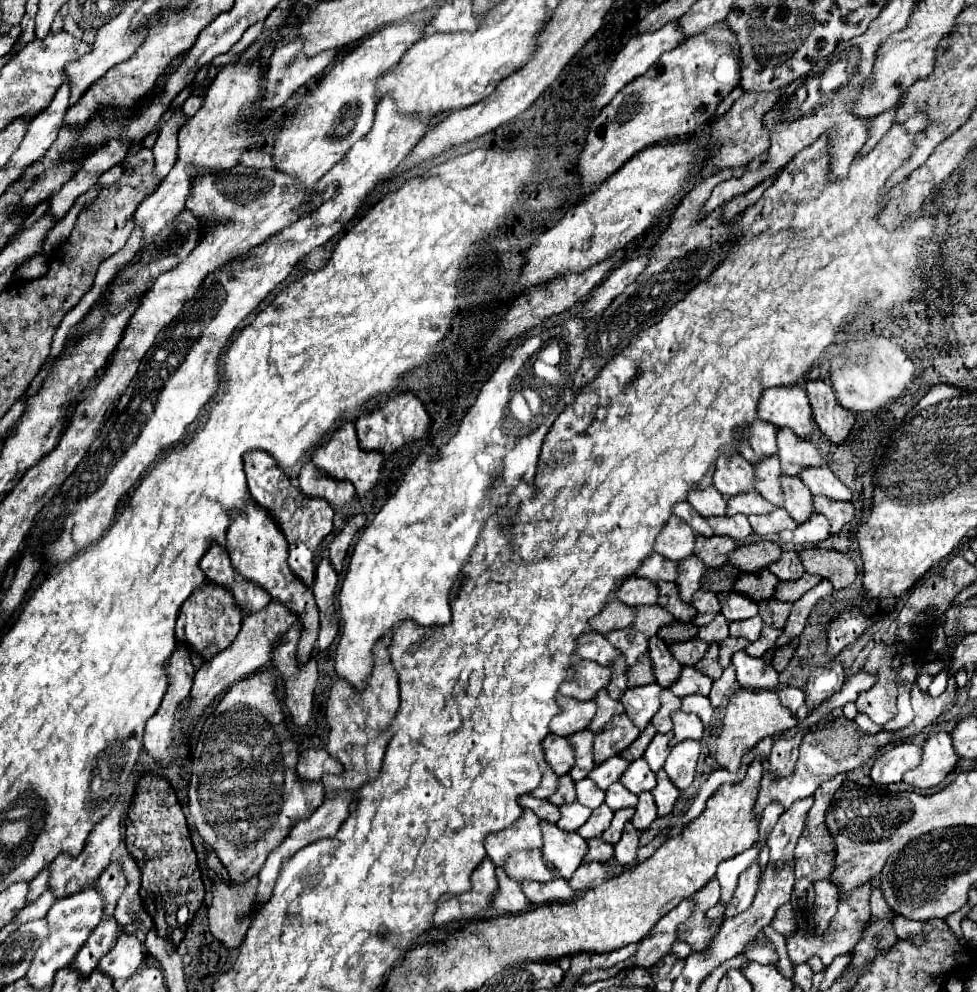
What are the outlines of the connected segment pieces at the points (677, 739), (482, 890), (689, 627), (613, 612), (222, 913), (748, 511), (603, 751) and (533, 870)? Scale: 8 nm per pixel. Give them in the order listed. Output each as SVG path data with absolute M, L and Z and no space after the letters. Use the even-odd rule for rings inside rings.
M675 711L671 715L673 721L673 733L675 737L671 739L671 747L685 741L685 739L701 739L703 737L703 723L695 713L685 713L685 711Z
M483 859L483 863L473 871L471 875L473 889L469 893L463 893L459 897L453 897L445 905L441 905L433 917L435 925L447 925L453 921L467 921L475 917L483 917L493 903L493 897L497 895L499 883L495 877L495 865L491 859Z
M675 621L667 627L661 627L657 631L657 637L663 639L667 645L673 645L677 641L689 641L693 637L697 637L697 631L699 627L695 623L681 623L681 621Z
M613 599L605 605L605 609L595 615L589 625L591 629L607 635L609 631L615 631L615 629L625 629L625 627L631 627L635 621L635 609L633 607L627 607L625 603Z
M207 853L207 867L209 869L209 877L213 881L211 891L213 891L213 903L209 907L209 931L215 939L219 939L227 949L237 949L243 943L243 937L251 925L251 909L257 901L257 879L247 881L243 887L235 887L229 881L229 875L223 867L223 863L215 857L215 853Z
M749 491L747 495L735 495L727 499L727 515L767 515L771 513L775 507L773 503L767 503L767 499L763 499L757 491Z
M617 715L603 733L595 737L595 763L603 763L609 757L621 755L637 737L639 729L631 723L627 715Z
M539 849L513 853L509 857L509 861L505 863L505 871L507 871L509 879L515 879L517 883L523 883L527 879L545 883L545 881L551 881L553 879L553 873L543 863L543 857L541 857L541 851Z

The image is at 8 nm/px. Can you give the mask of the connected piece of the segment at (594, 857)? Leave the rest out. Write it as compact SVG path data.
M595 837L589 843L589 851L585 855L585 863L591 863L591 861L599 861L599 863L607 863L611 857L613 857L613 845L605 843L603 839Z

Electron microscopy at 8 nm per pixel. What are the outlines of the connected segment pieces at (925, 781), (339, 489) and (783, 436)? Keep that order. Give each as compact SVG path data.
M935 733L927 739L923 747L921 765L915 771L907 771L903 781L921 789L935 787L955 769L957 761L959 761L959 755L955 755L951 735Z
M311 461L299 473L299 487L303 495L313 499L325 499L331 507L343 507L355 495L355 487L351 483L327 477Z
M779 429L777 447L779 447L777 455L781 459L781 471L785 475L797 477L803 469L821 467L825 463L819 449L811 441L795 437L791 429Z

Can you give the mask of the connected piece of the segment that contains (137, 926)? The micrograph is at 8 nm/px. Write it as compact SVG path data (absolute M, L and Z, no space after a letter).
M131 855L121 857L123 871L127 873L127 887L115 907L115 919L123 923L125 931L135 935L141 943L145 941L145 935L153 929L153 921L149 919L147 911L143 909L141 897L139 897L139 885L141 885L141 873Z

